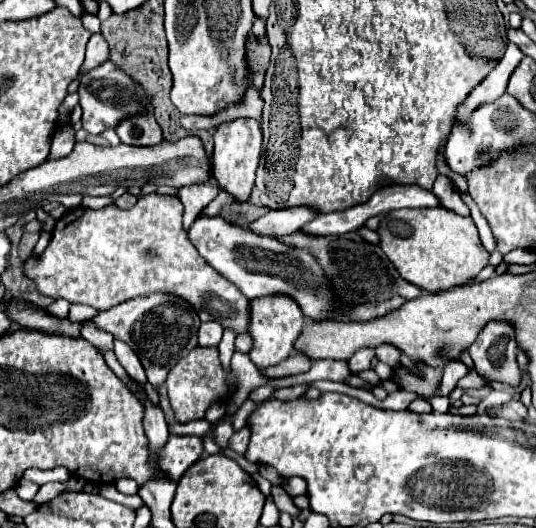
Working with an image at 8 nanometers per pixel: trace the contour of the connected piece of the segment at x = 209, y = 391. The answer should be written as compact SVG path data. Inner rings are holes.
M196 346L186 358L182 358L168 372L166 388L168 388L170 404L172 404L172 408L176 412L176 420L180 424L184 424L184 422L190 422L190 420L204 418L204 412L210 406L210 402L226 398L228 384L236 384L236 378L232 374L228 376L222 370L220 360L218 360L218 348L202 348L202 346Z

